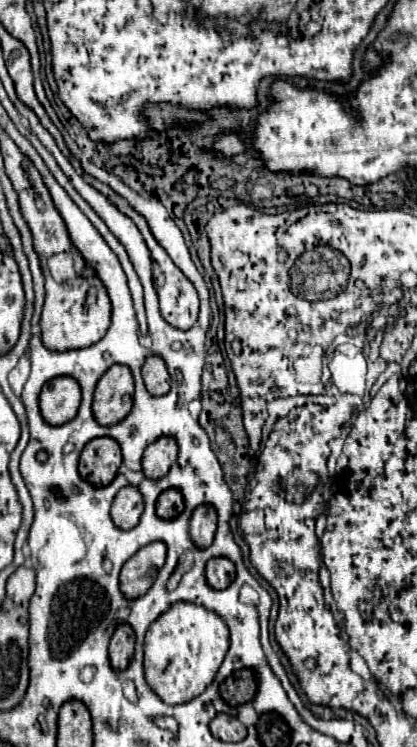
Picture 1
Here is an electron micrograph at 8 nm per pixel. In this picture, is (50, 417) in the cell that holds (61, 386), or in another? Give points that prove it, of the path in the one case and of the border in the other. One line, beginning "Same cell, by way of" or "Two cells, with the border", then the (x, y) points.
Same cell, by way of (56, 402)

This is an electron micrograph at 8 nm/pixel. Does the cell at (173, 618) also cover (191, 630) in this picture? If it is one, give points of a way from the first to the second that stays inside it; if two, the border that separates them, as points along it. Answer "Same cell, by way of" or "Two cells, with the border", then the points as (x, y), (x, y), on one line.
Same cell, by way of (178, 637)

